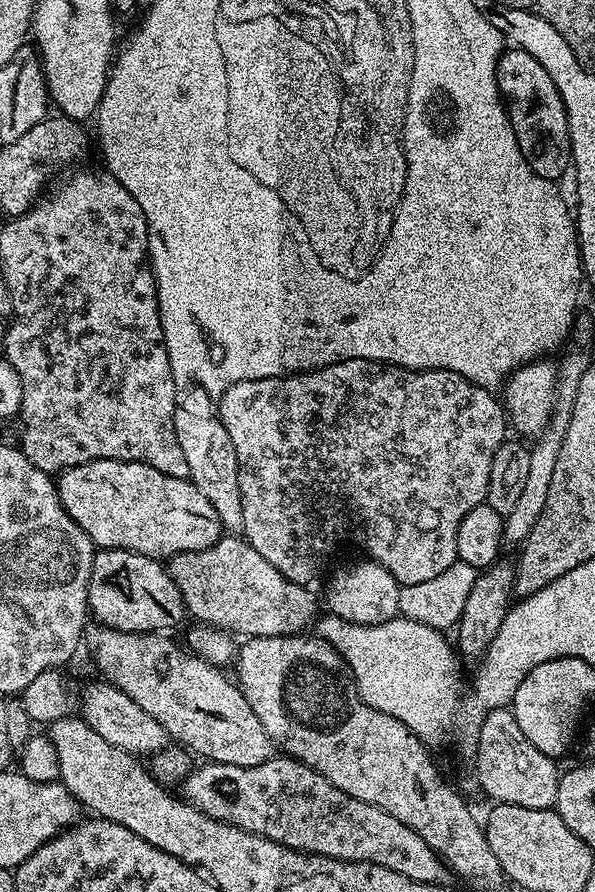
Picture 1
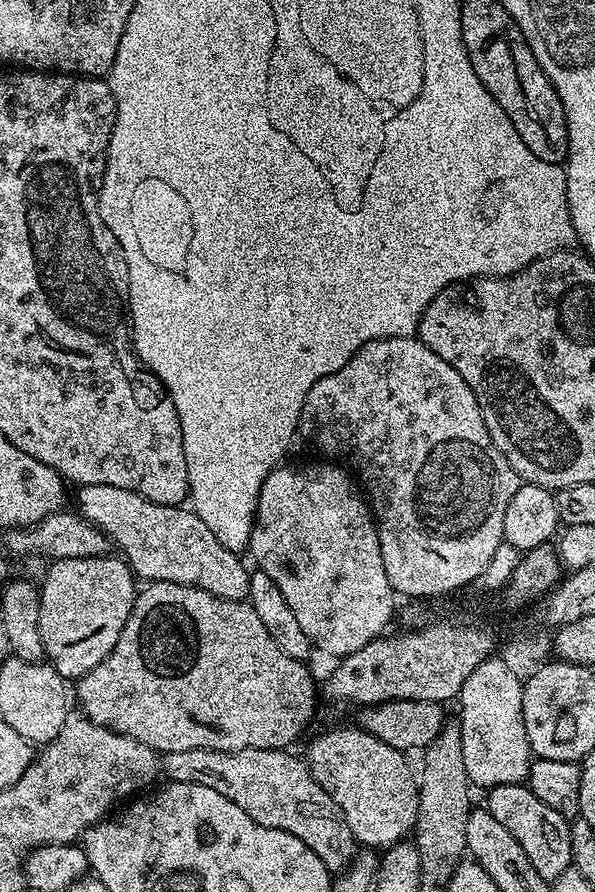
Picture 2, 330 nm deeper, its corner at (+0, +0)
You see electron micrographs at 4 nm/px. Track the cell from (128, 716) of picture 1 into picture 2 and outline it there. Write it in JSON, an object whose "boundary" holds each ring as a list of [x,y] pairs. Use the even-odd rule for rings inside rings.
{"boundary":[[[191,748],[181,752],[165,752],[162,756],[162,772],[169,781],[181,784],[190,782],[198,786],[210,786],[210,790],[218,790],[225,798],[230,798],[234,806],[242,806],[254,822],[267,828],[281,828],[286,834],[294,834],[294,838],[302,838],[318,858],[328,868],[329,872],[339,874],[352,863],[353,856],[358,851],[356,839],[352,836],[350,826],[346,826],[346,818],[342,818],[342,810],[314,782],[307,763],[296,756],[291,756],[291,751],[282,748],[243,748],[237,752],[223,752],[222,750],[202,750]]]}

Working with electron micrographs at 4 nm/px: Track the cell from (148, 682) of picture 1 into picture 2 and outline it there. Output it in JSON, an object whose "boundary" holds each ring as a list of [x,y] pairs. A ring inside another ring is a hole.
{"boundary":[[[359,726],[324,732],[308,748],[306,763],[314,782],[342,810],[357,845],[383,850],[399,844],[413,831],[418,818],[418,776],[401,749],[386,746]]]}

